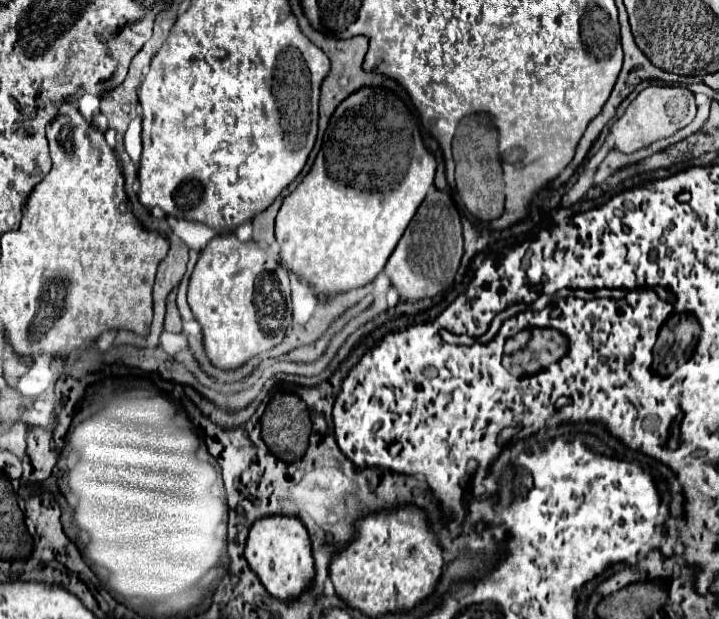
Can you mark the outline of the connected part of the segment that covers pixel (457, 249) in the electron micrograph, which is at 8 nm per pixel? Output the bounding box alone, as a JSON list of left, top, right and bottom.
[383,187,463,303]

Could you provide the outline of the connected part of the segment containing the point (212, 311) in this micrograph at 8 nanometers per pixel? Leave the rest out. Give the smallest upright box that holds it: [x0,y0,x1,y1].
[187,235,291,371]

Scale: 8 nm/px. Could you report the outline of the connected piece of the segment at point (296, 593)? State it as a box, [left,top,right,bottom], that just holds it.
[245,517,315,603]

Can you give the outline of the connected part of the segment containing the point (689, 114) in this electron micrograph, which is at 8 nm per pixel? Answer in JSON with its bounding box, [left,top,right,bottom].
[611,87,695,153]

